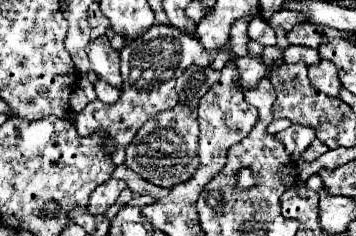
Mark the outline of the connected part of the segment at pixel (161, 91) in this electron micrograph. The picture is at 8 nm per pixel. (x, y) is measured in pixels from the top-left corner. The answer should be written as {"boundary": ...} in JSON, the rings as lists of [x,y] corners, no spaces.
{"boundary":[[[155,24],[149,28],[143,36],[127,42],[127,46],[121,50],[121,76],[123,76],[123,88],[121,96],[115,104],[103,104],[99,100],[85,106],[85,110],[79,112],[75,120],[75,128],[79,136],[87,136],[95,130],[105,130],[115,140],[115,150],[111,154],[111,160],[115,166],[121,166],[125,162],[125,148],[131,144],[137,130],[155,114],[163,110],[171,110],[177,104],[175,94],[175,80],[183,74],[185,68],[191,64],[207,66],[211,64],[211,54],[199,44],[199,40],[191,34],[183,34],[177,28]]]}

